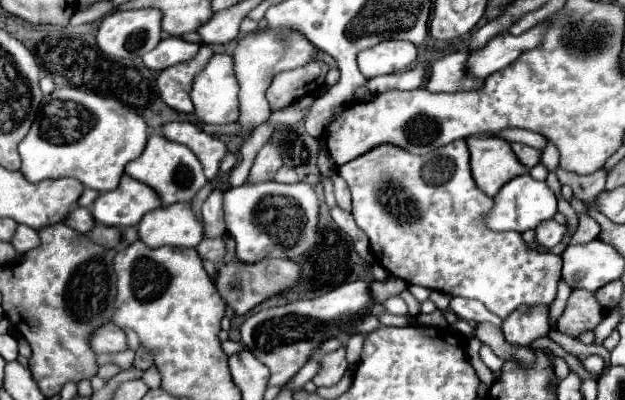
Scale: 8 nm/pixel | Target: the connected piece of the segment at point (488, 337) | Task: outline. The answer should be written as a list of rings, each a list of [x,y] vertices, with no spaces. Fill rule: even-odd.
[[[479,322],[473,330],[473,338],[479,338],[481,344],[489,346],[499,358],[503,360],[517,360],[521,364],[531,364],[535,360],[533,350],[527,350],[527,346],[513,346],[505,340],[501,328],[489,324],[489,322]]]

